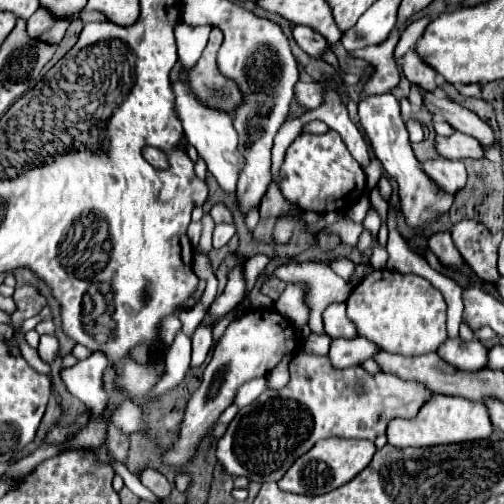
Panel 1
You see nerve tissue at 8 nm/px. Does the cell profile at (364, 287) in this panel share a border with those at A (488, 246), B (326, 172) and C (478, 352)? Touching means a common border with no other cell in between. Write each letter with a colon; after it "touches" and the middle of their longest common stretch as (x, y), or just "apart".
A: apart
B: apart
C: touches (442, 343)

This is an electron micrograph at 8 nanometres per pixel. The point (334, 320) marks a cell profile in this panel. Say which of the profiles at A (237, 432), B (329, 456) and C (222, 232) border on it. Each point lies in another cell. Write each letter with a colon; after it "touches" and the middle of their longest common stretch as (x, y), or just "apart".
A: apart
B: apart
C: apart

